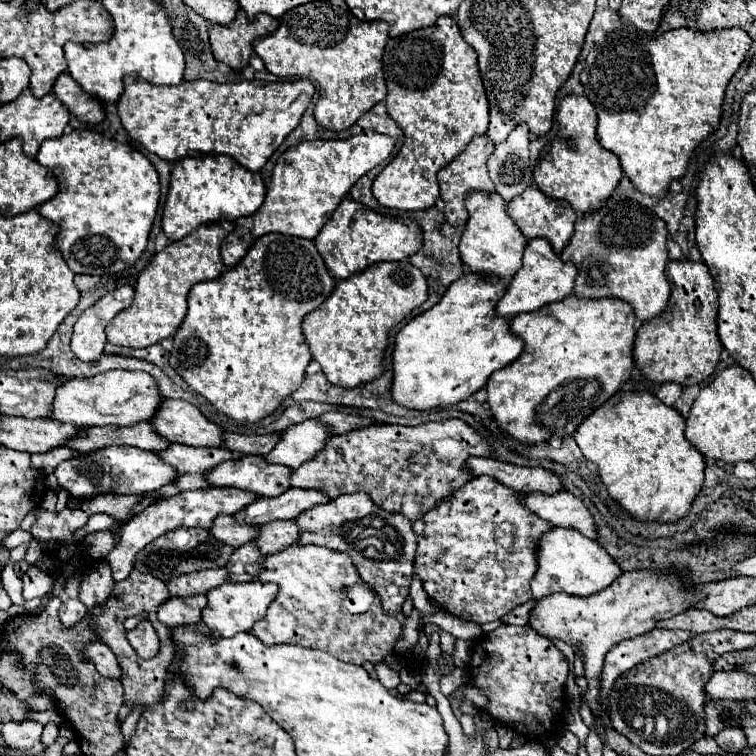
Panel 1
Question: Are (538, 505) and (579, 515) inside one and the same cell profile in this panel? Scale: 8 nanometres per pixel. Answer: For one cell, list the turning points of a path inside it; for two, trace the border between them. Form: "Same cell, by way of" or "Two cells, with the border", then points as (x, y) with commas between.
Same cell, by way of (552, 511)

